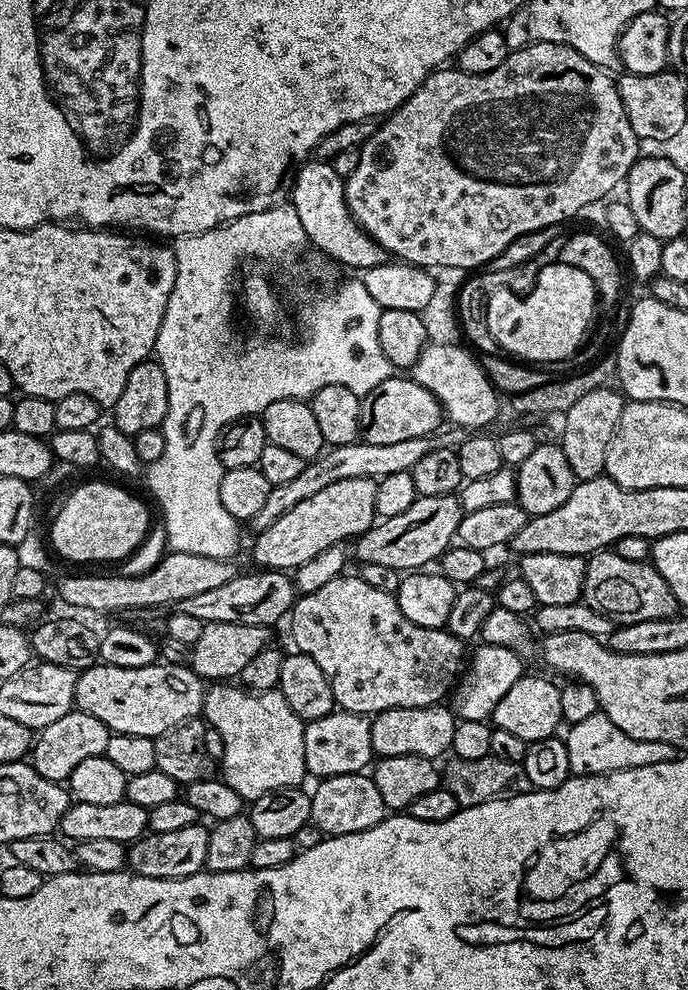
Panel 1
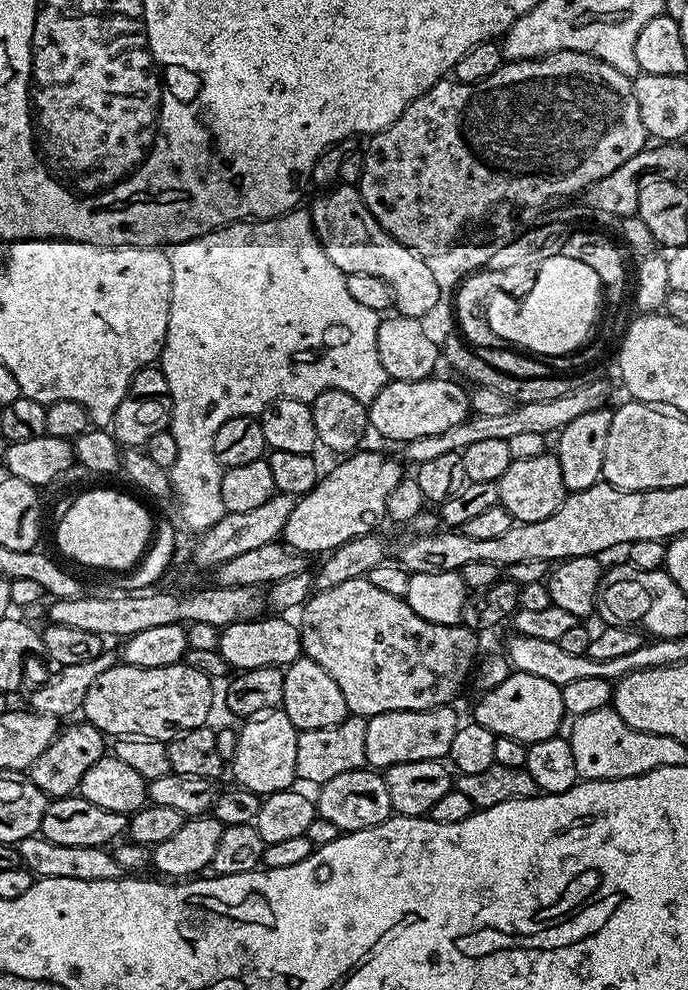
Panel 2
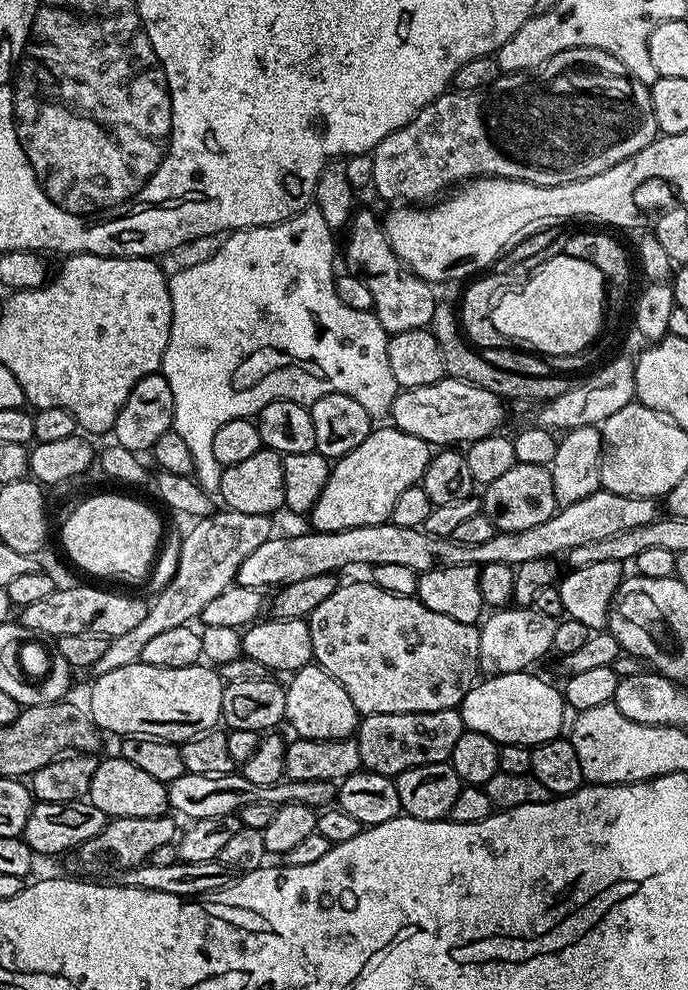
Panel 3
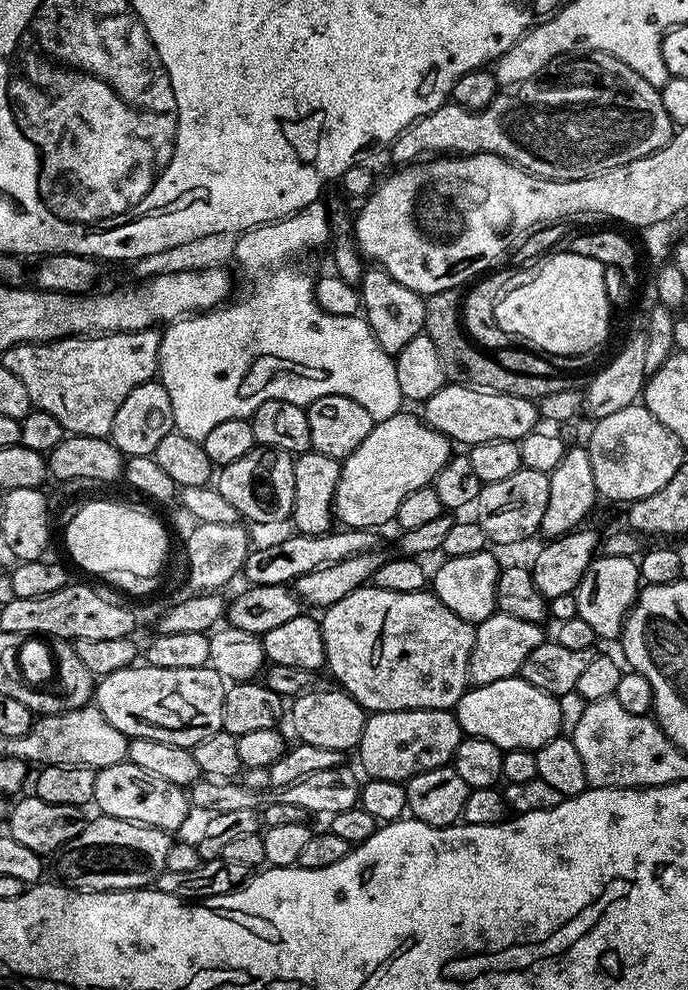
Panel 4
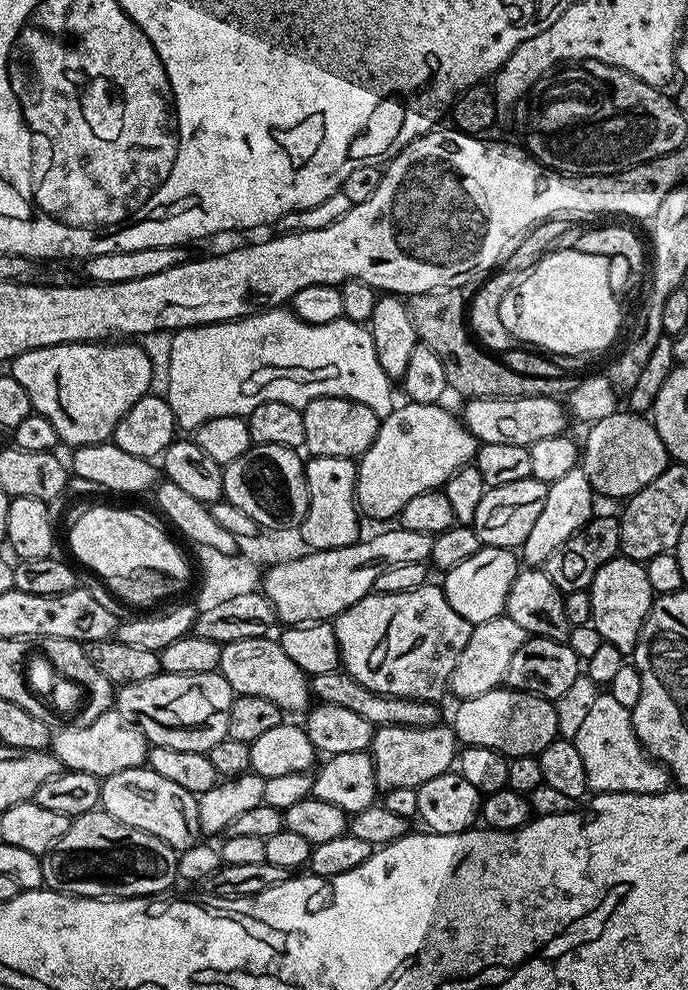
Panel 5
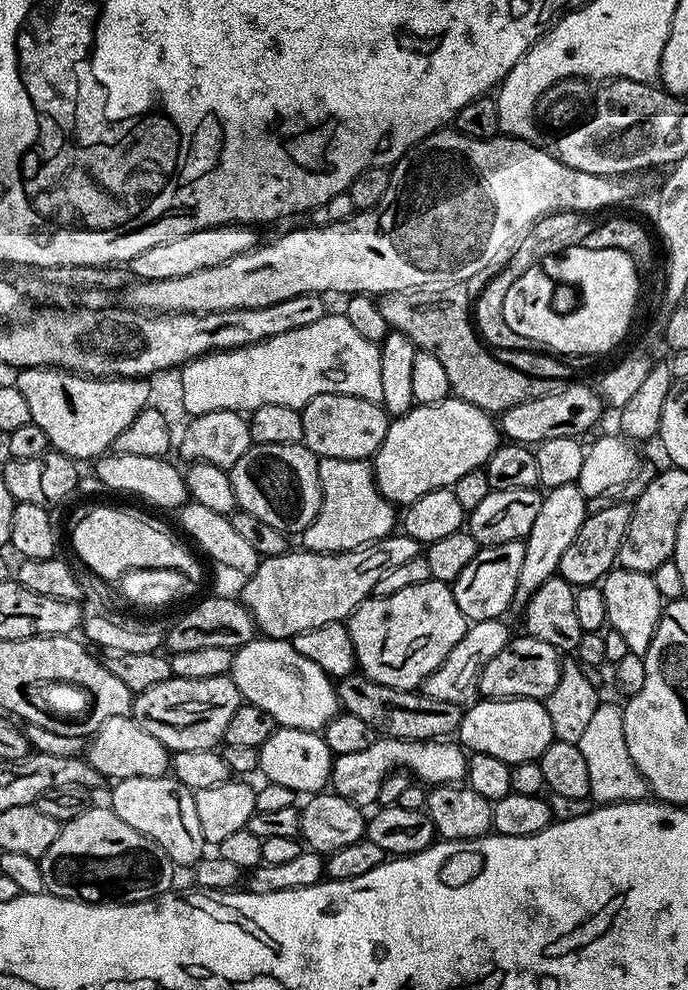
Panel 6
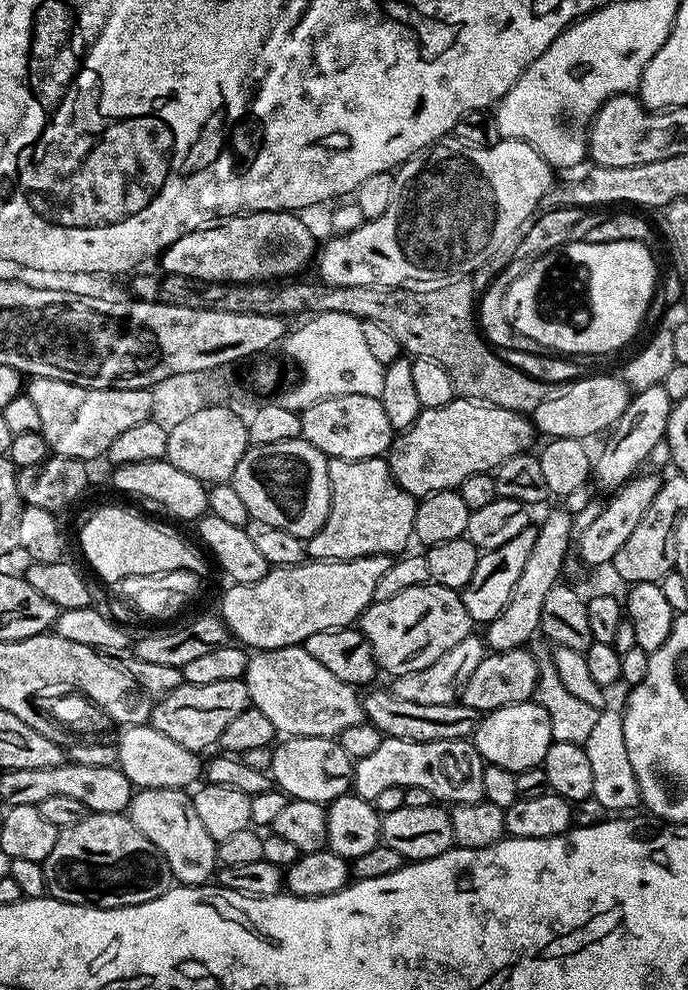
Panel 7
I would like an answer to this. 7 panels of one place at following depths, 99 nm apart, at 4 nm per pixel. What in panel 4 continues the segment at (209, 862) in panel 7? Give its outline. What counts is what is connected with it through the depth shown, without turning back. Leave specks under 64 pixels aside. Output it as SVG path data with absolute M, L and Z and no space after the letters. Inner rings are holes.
M127 762L97 771L92 798L95 807L100 807L99 811L105 816L122 818L135 824L148 824L151 828L160 828L169 834L176 834L190 813L190 796L185 789L154 774L146 774L142 766Z

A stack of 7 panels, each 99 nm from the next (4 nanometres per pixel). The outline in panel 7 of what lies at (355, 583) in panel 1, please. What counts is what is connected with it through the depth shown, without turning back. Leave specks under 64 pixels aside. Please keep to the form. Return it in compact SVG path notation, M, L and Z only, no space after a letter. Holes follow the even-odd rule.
M427 583L410 586L386 602L373 602L361 614L358 621L359 631L372 647L372 657L381 669L395 678L422 670L430 666L446 650L462 642L473 631L474 621L466 614L466 606L460 600L455 588L444 588L441 584Z

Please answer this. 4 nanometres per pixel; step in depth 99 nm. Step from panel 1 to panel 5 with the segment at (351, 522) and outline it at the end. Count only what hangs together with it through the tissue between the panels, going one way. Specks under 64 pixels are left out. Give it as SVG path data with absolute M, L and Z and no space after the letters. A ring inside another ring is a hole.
M404 402L404 405L393 407L392 413L383 417L380 422L380 429L374 438L374 442L370 442L370 446L364 451L364 455L359 457L356 465L356 506L360 509L365 517L368 516L372 520L388 520L384 522L392 522L399 517L402 506L406 506L406 502L410 502L410 498L414 498L417 494L426 494L427 492L435 492L443 489L444 483L450 478L450 474L454 474L462 466L473 463L476 459L476 450L478 442L470 434L470 430L464 424L463 419L459 415L456 416L452 412L447 412L444 409L443 403L438 404L413 404L411 402Z

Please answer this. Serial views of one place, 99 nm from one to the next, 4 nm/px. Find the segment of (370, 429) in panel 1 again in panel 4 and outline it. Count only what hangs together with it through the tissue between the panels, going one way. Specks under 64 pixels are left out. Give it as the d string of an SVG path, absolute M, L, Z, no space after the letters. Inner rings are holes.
M445 383L438 394L423 401L422 419L432 428L437 428L457 445L471 446L478 442L494 442L494 438L519 440L526 434L537 431L538 404L535 400L518 398L514 394L487 392L471 388L468 384Z

